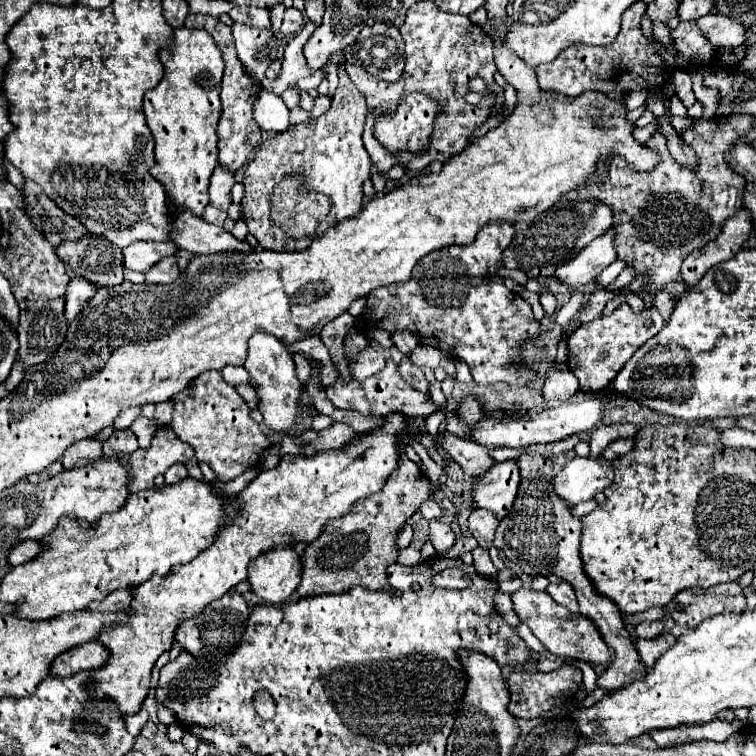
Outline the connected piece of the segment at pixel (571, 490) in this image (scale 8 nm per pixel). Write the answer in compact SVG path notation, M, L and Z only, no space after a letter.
M574 457L556 477L554 491L568 501L578 505L582 501L594 499L606 487L612 485L614 467L604 457Z

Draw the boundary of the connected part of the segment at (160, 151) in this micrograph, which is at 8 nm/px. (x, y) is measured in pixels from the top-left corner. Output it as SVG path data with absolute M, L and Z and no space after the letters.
M188 27L174 29L174 39L170 47L160 49L158 57L160 63L164 65L164 77L158 83L158 87L154 87L144 95L144 115L156 139L156 149L154 149L156 167L152 167L150 173L166 187L172 209L190 209L196 215L202 215L204 207L208 205L208 179L218 165L216 125L222 111L220 83L224 73L224 61L220 51L216 49L212 35L208 35L204 29L188 29Z

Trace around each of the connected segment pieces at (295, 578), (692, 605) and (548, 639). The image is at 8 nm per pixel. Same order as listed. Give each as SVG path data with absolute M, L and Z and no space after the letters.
M278 545L278 549L262 553L250 561L248 581L252 591L270 605L284 603L298 587L302 563L292 545Z
M736 581L714 585L710 589L684 589L670 601L668 613L682 627L698 627L702 619L718 613L742 613L746 597Z
M520 589L510 595L514 603L514 613L524 621L530 631L538 637L542 647L556 655L556 657L572 657L572 659L582 659L586 663L608 663L610 661L610 651L600 637L596 625L582 617L582 615L572 615L566 611L566 607L554 603L554 599L548 597L546 591L526 591Z

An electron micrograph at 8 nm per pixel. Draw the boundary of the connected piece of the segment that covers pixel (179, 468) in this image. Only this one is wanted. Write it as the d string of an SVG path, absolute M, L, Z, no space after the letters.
M178 463L178 465L172 465L168 471L166 471L166 485L174 485L174 483L178 483L178 481L182 481L182 479L186 479L186 475L188 475L188 471L186 471L186 467L184 467L184 463Z

